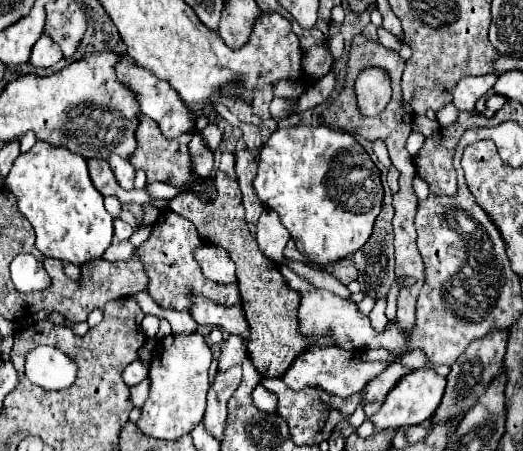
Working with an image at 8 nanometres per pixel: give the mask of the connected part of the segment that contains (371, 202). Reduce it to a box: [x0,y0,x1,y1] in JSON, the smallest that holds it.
[253,125,383,265]

